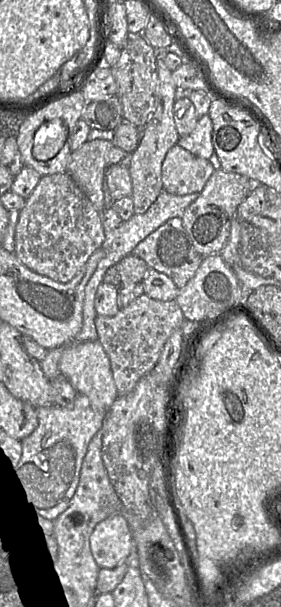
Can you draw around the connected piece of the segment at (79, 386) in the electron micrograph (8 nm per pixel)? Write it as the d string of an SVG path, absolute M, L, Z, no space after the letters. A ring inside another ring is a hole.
M98 340L68 344L59 361L60 374L67 379L78 394L84 394L92 407L107 411L119 396L112 376L109 357Z

